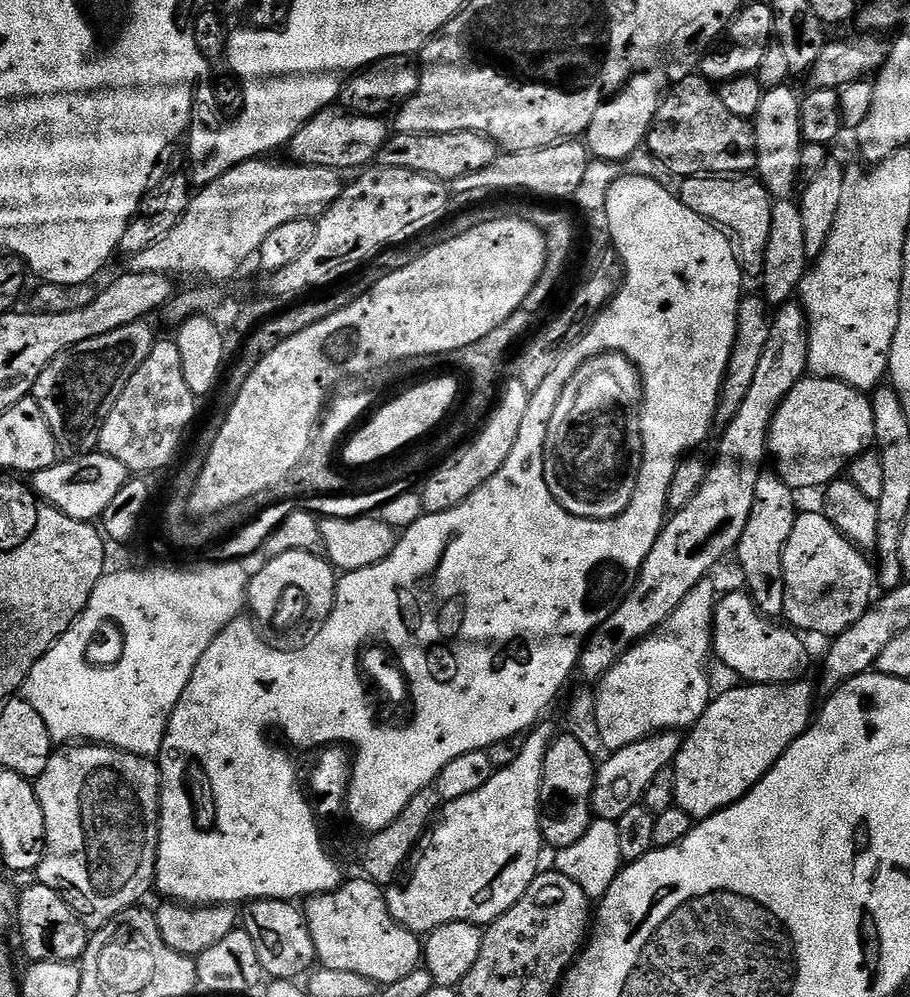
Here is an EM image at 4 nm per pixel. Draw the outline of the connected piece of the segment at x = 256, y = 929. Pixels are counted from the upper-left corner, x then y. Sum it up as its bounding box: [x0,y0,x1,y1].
[242,900,317,980]

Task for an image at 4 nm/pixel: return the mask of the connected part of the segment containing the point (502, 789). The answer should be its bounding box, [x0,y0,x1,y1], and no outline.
[387,722,558,934]

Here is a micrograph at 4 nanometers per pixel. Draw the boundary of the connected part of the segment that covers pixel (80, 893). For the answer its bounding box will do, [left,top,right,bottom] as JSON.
[34,742,160,930]

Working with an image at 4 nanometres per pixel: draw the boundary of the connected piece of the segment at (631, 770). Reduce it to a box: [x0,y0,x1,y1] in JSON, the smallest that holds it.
[592,731,682,821]

